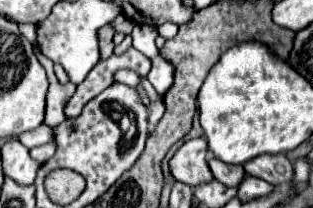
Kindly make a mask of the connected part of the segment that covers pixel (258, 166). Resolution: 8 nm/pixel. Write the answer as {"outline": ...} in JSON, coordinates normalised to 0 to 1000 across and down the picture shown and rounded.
{"outline":[[[914,740],[824,750],[824,760],[780,788],[780,827],[863,875],[869,894],[933,865],[933,788],[914,760]]]}

